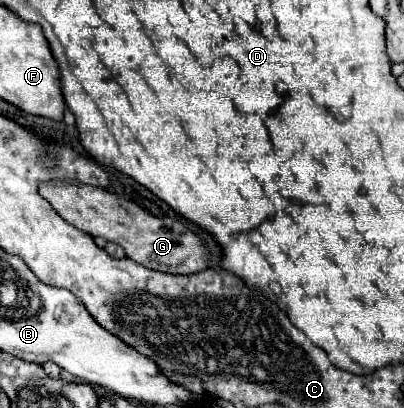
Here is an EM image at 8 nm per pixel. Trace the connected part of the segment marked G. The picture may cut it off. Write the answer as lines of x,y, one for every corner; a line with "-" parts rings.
42,182
40,196
46,198
66,222
90,236
102,236
108,242
120,244
130,260
146,268
168,274
196,274
208,268
206,246
182,222
156,218
132,202
122,206
110,190
80,182

